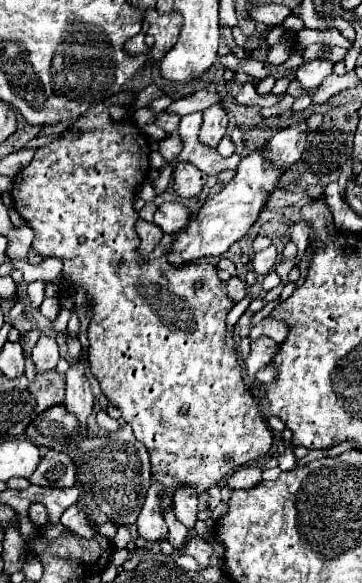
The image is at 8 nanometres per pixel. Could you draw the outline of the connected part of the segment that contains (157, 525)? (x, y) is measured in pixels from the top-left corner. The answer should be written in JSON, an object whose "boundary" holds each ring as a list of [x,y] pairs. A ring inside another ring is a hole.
{"boundary":[[[153,485],[147,493],[143,511],[137,519],[137,533],[139,533],[139,537],[143,537],[147,543],[153,543],[153,545],[167,539],[167,527],[165,527],[161,511],[157,507],[157,487],[153,487]]]}

